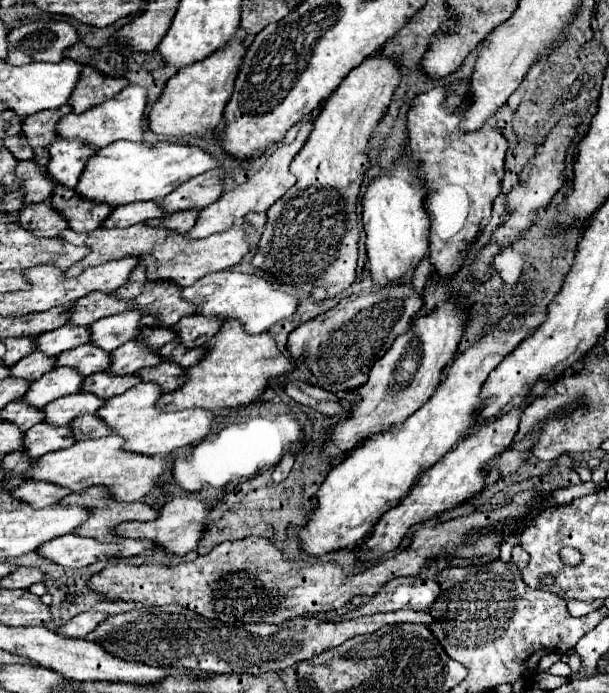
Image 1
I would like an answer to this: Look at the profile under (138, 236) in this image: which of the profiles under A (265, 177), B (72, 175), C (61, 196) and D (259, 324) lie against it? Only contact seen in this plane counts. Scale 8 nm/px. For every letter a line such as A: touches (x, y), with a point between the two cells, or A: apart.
A: touches (212, 233)
B: apart
C: touches (83, 232)
D: touches (205, 275)

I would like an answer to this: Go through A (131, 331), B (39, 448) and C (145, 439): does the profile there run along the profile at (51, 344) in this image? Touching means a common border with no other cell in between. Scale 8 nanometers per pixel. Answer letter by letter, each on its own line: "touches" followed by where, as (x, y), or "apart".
A: touches (90, 334)
B: apart
C: apart

